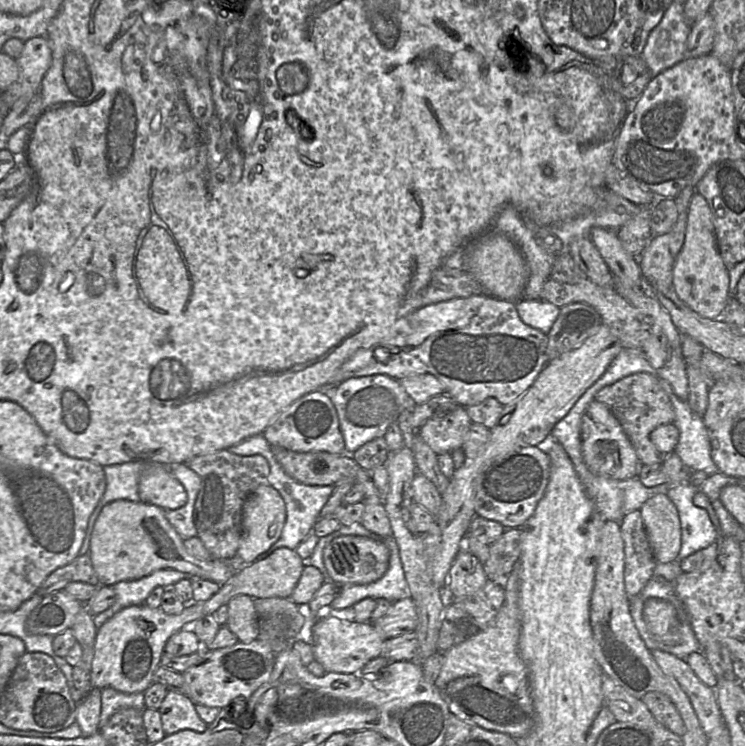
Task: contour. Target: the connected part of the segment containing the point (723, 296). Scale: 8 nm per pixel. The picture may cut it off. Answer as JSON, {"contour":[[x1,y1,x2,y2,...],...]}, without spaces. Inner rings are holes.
{"contour":[[697,192,690,201,684,243,673,266,673,287,686,305,708,319,721,318,729,299,729,273,717,247,712,212]]}

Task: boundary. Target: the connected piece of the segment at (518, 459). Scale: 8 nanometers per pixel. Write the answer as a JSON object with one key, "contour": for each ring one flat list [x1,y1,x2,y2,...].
{"contour":[[538,446,519,447,495,458,479,475,474,497,476,515,497,521,507,529,522,527,545,493,550,467,545,448]]}

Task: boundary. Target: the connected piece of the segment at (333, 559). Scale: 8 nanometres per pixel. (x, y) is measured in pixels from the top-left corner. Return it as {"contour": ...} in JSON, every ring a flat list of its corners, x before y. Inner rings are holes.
{"contour":[[345,535,334,538,323,550,323,562,330,579,338,585,368,584,380,579,389,567,390,552,381,540]]}

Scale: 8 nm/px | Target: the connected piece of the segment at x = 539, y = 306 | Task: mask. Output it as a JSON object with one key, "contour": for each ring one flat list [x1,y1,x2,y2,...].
{"contour":[[519,300,516,309,521,320,547,334,560,313,560,307,544,300]]}

